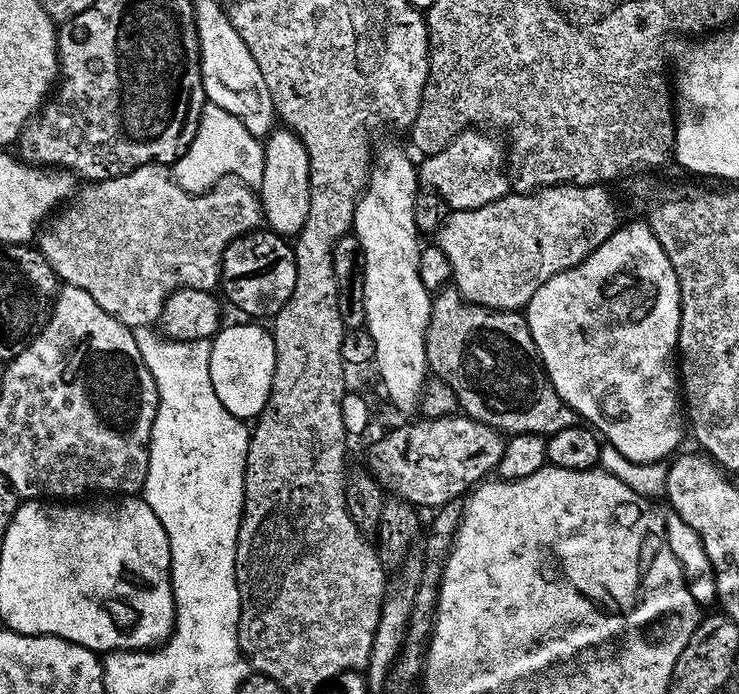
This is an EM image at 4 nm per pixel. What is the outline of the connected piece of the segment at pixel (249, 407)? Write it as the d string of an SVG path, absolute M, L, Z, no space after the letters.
M244 322L248 324L232 324L228 326L228 324L223 325L219 332L213 336L210 346L210 382L214 388L214 394L217 395L218 400L222 403L222 406L226 407L226 410L230 411L230 414L234 414L235 417L238 417L240 420L249 421L254 420L257 416L260 415L262 409L265 408L266 402L269 400L270 390L273 388L273 378L274 378L274 363L277 361L276 351L274 350L274 340L272 338L271 331L264 327L262 328L261 323L258 322Z

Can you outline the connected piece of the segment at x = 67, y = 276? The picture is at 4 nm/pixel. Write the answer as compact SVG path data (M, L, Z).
M147 164L146 166L138 166L138 170L134 170L125 176L115 176L109 180L88 182L83 186L85 187L84 189L81 187L39 229L39 250L46 258L46 262L50 262L50 266L64 284L73 284L78 286L78 290L86 290L86 294L90 294L90 298L94 298L94 302L98 302L98 306L102 306L102 310L106 310L106 314L118 318L118 322L122 322L127 328L133 330L155 325L160 319L168 296L170 293L179 290L179 288L197 288L207 292L213 291L220 283L220 267L222 266L222 258L224 257L226 246L230 246L230 242L234 242L239 236L246 235L247 232L257 231L262 224L262 209L259 195L248 184L242 183L236 176L222 178L214 187L205 192L187 192L182 190L182 186L174 179L171 171L165 165Z

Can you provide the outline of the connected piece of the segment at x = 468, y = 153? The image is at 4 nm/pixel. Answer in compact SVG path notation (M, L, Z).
M488 130L460 132L438 154L423 157L418 164L418 180L446 198L449 209L461 212L481 208L509 195L510 172L506 167L506 148Z

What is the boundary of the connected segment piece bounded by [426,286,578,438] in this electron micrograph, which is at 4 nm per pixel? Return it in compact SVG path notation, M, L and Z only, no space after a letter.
M445 286L432 297L432 313L426 330L426 354L431 375L454 390L461 413L509 437L536 434L547 438L578 422L575 410L562 402L558 390L554 390L540 361L538 346L534 346L528 321L519 311L499 312L496 308L483 308L464 299L455 286Z

